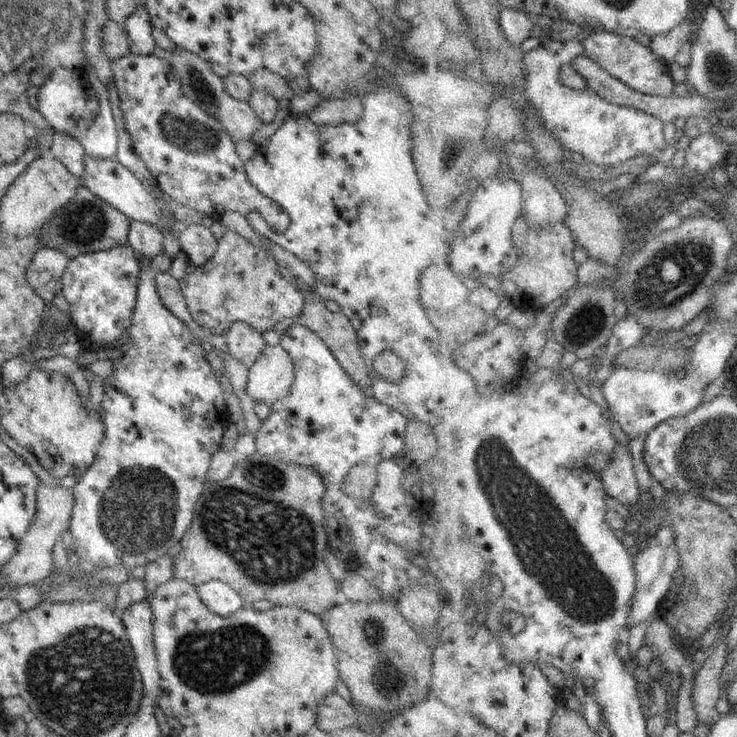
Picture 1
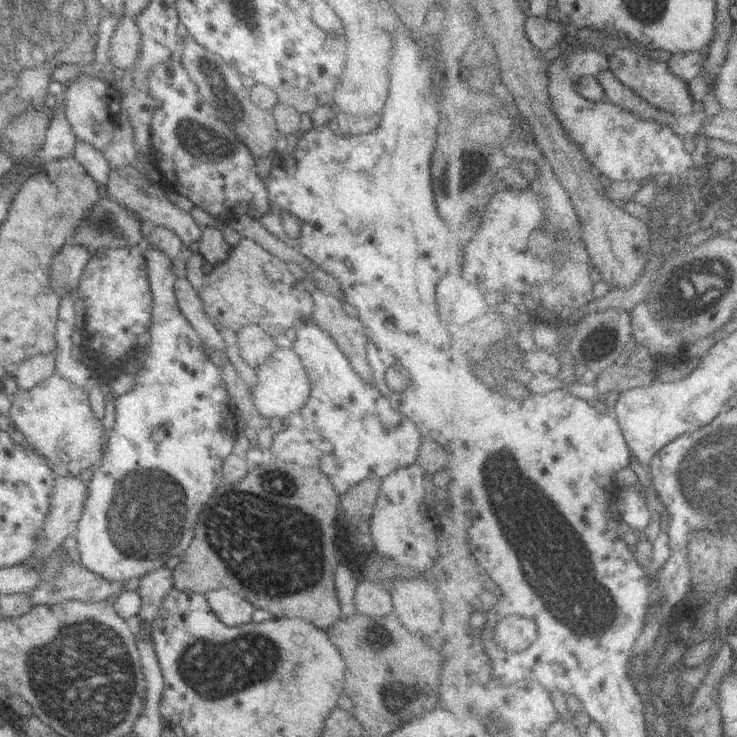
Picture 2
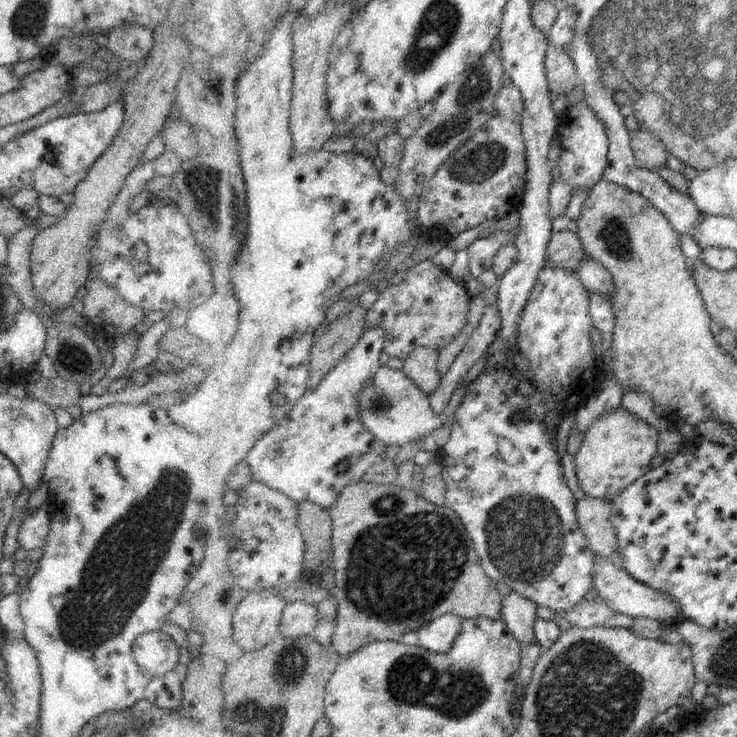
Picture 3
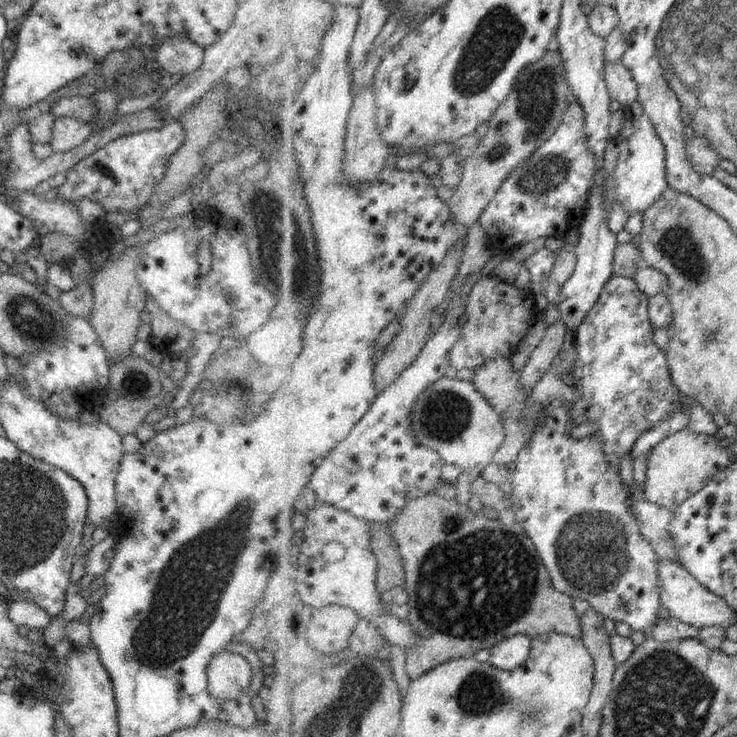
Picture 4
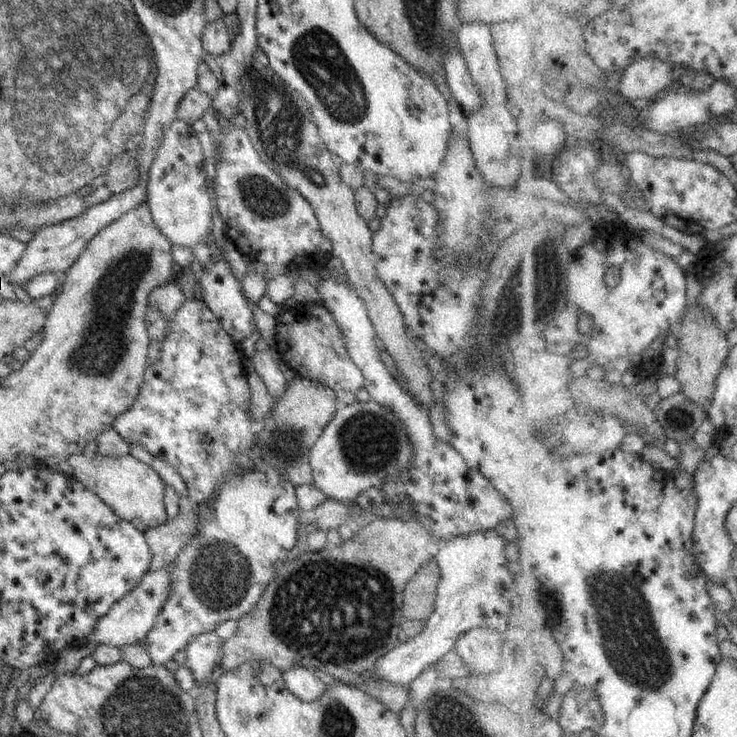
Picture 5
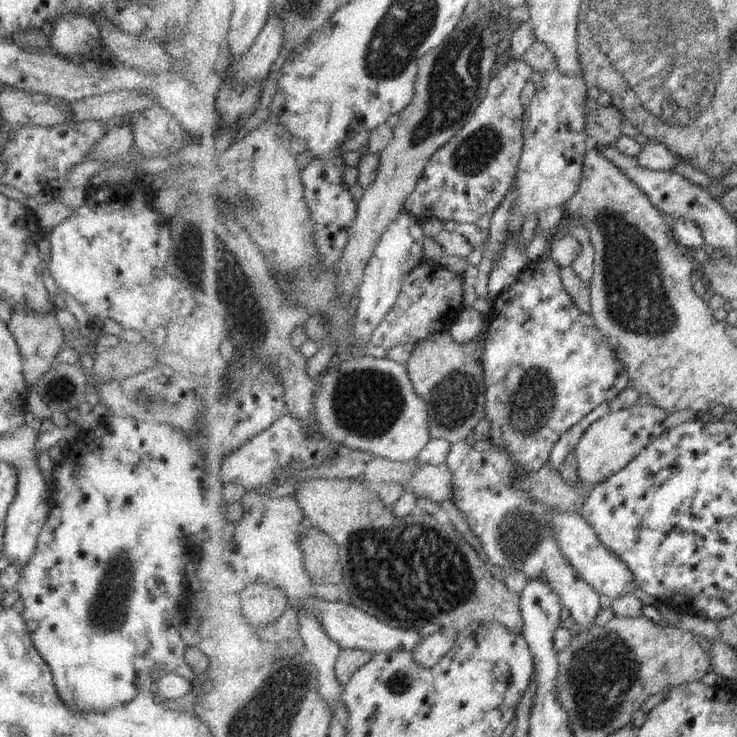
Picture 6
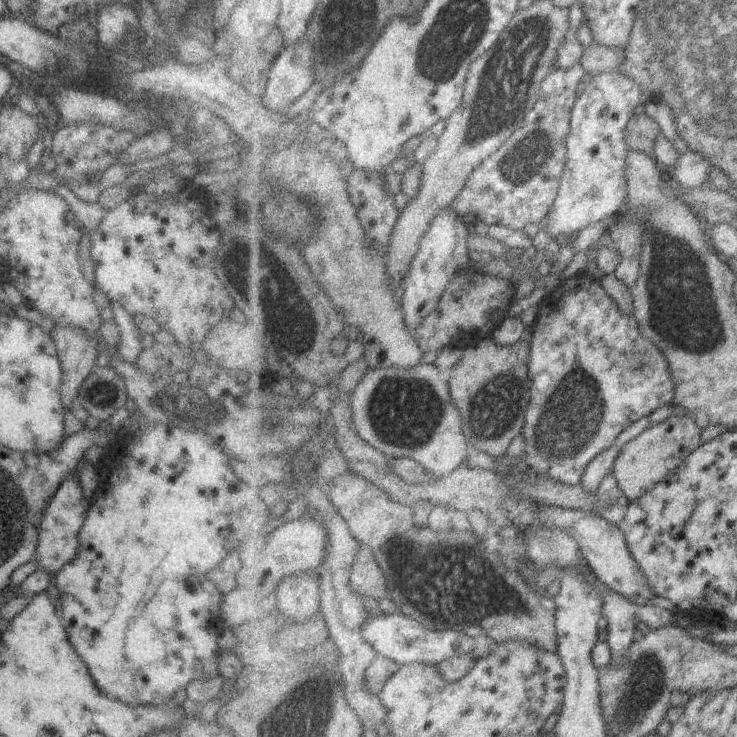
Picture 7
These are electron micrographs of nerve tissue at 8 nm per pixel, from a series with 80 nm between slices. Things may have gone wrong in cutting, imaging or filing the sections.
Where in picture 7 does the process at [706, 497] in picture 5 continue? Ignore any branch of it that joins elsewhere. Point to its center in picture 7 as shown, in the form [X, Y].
[58, 534]

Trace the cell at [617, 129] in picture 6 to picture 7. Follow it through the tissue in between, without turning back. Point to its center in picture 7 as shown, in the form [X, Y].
[641, 133]

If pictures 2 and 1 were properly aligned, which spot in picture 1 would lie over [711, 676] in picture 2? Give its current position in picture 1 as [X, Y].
[709, 658]

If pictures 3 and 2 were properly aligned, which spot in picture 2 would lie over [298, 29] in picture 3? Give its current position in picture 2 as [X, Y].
[383, 10]

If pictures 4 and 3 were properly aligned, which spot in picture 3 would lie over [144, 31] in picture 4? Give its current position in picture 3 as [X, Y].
[86, 9]

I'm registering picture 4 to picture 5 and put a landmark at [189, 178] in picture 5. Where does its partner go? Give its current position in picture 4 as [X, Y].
[626, 156]

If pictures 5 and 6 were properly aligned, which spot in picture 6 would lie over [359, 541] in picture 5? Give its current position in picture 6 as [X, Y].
[381, 499]

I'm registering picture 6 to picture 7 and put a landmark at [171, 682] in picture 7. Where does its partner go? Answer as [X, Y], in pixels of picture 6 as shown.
[137, 683]

